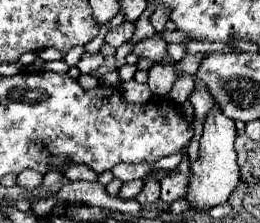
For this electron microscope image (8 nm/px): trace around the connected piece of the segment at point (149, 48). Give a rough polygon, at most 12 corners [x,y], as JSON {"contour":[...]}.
{"contour":[[161,34],[135,44],[139,58],[163,60],[167,42]]}

